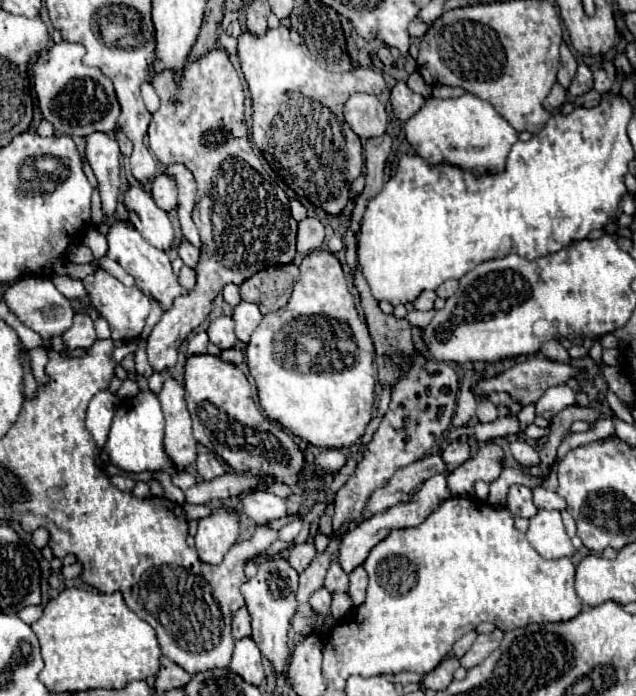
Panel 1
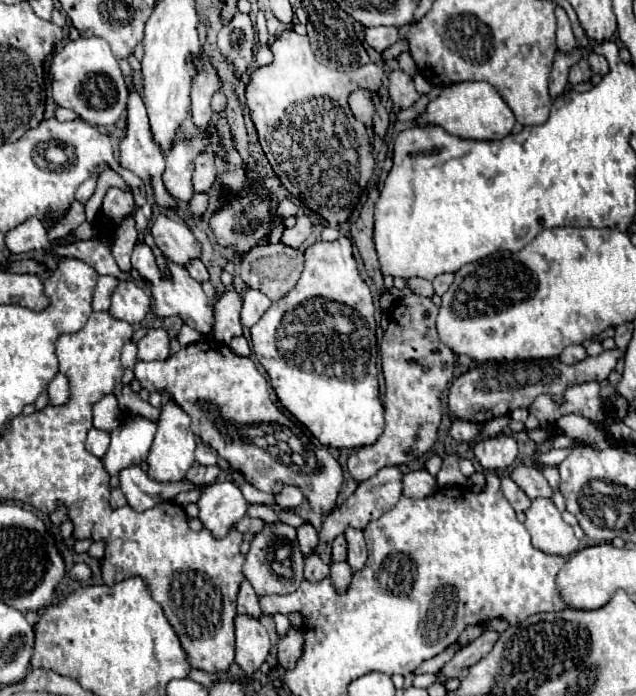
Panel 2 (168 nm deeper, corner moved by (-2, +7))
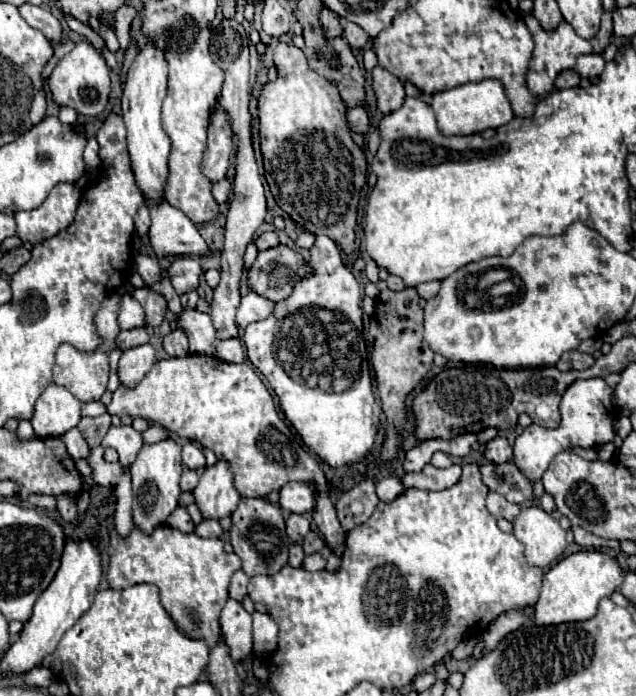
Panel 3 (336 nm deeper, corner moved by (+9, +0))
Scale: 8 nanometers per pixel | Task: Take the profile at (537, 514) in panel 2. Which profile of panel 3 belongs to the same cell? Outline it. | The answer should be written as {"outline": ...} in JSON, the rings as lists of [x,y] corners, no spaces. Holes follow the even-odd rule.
{"outline":[[[524,506],[514,522],[514,536],[526,546],[528,564],[546,568],[566,550],[566,532],[540,506]]]}

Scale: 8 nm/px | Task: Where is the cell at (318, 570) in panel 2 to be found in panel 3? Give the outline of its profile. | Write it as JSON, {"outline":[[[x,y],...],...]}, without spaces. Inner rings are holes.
{"outline":[[[290,544],[290,556],[288,556],[288,564],[290,564],[290,566],[294,566],[294,568],[300,568],[300,566],[302,566],[302,560],[304,560],[302,546],[300,546],[300,544]]]}

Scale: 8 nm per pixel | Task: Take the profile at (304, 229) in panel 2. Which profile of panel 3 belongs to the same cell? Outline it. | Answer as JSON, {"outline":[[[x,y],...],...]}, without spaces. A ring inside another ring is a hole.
{"outline":[[[262,232],[262,234],[258,234],[258,236],[254,238],[254,244],[256,244],[258,250],[268,250],[268,248],[276,246],[278,242],[280,242],[280,240],[278,240],[276,232]]]}

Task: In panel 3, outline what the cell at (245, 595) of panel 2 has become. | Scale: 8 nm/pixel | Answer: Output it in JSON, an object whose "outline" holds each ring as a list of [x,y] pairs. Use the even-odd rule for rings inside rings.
{"outline":[[[236,570],[230,582],[230,596],[234,600],[242,600],[246,596],[246,586],[248,586],[248,576],[244,574],[244,570]]]}

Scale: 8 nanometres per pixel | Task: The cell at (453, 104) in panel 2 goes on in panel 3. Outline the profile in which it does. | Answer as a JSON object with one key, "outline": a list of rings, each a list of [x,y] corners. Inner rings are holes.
{"outline":[[[486,78],[474,84],[462,84],[458,88],[444,90],[444,92],[436,92],[432,98],[432,110],[436,114],[440,130],[448,136],[476,134],[488,128],[498,128],[502,124],[508,124],[514,118],[510,100],[504,94],[504,86],[500,80],[494,80],[494,78]]]}

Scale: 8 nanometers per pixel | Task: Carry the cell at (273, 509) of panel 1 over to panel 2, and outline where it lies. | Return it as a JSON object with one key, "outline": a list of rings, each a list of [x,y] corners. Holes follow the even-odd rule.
{"outline":[[[291,485],[291,487],[283,487],[283,491],[275,495],[275,501],[283,509],[295,509],[303,501],[303,495],[301,495],[301,491],[297,487]]]}

